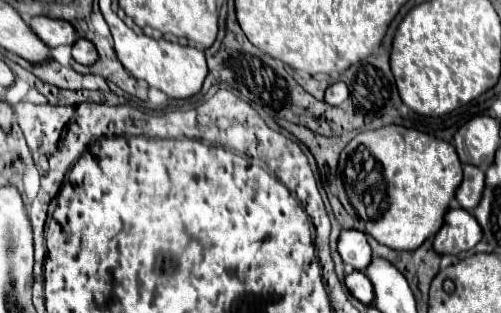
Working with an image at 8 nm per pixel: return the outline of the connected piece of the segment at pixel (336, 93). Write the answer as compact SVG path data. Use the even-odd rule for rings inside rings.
M333 83L327 91L325 91L325 101L329 103L329 105L341 105L345 99L349 97L349 89L347 89L347 85L345 83Z

